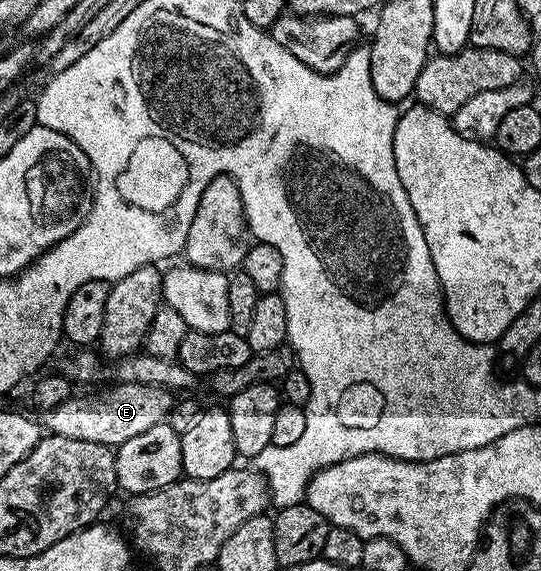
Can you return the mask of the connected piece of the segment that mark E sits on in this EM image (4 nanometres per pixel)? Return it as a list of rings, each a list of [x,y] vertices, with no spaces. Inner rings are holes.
[[[119,382],[104,394],[95,394],[92,398],[73,396],[65,400],[65,404],[57,404],[57,408],[42,411],[41,425],[47,434],[73,436],[73,440],[89,440],[117,448],[125,444],[125,440],[164,421],[176,401],[176,395],[164,386]]]

